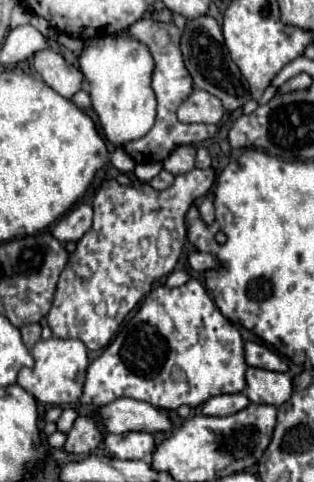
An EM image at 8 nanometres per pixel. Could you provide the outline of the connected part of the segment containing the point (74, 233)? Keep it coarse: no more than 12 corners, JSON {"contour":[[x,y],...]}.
{"contour":[[71,208],[51,232],[77,242],[89,230],[93,208]]}

